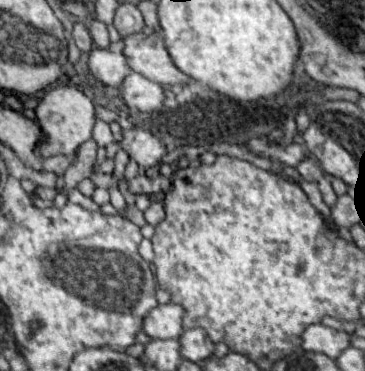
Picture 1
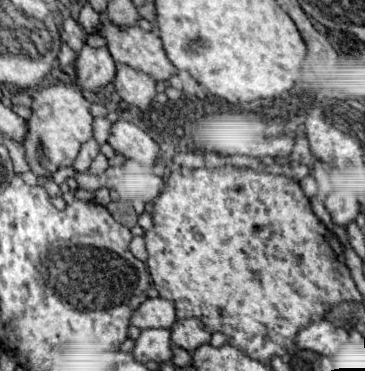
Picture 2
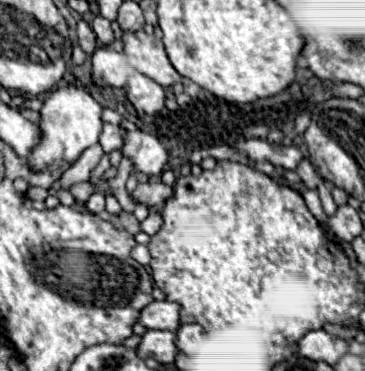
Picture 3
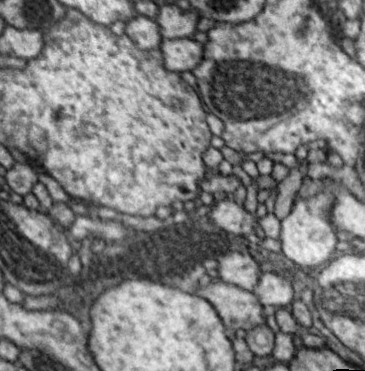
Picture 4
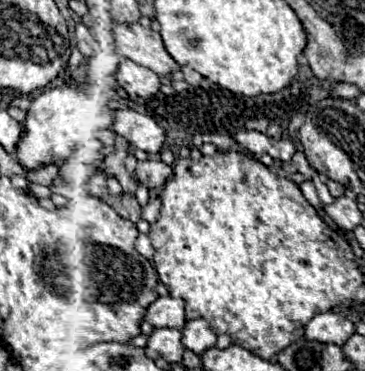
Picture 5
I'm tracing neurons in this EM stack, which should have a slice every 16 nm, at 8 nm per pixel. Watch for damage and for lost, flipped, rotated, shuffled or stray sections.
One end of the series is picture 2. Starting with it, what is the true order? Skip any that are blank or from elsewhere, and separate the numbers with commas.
2, 5, 3, 4, 1

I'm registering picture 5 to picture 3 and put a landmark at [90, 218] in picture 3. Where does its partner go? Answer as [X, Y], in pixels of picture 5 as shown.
[95, 204]

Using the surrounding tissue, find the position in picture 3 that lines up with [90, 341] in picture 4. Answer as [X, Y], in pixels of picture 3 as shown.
[298, 48]

